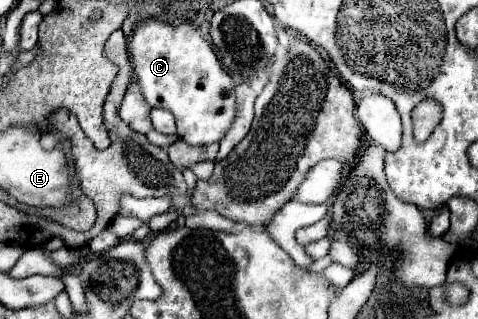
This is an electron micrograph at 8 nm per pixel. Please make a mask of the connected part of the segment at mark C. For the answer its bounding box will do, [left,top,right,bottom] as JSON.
[128,18,236,146]

